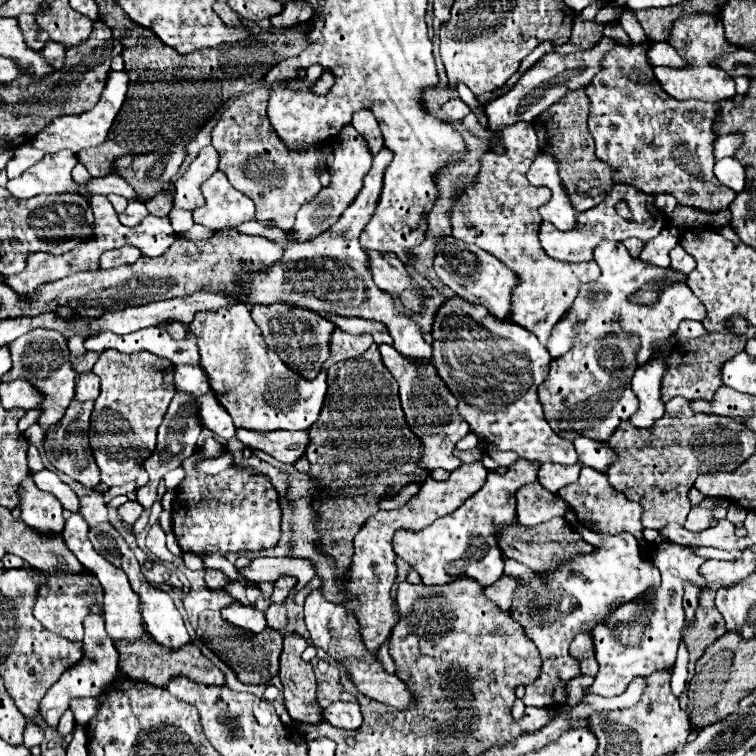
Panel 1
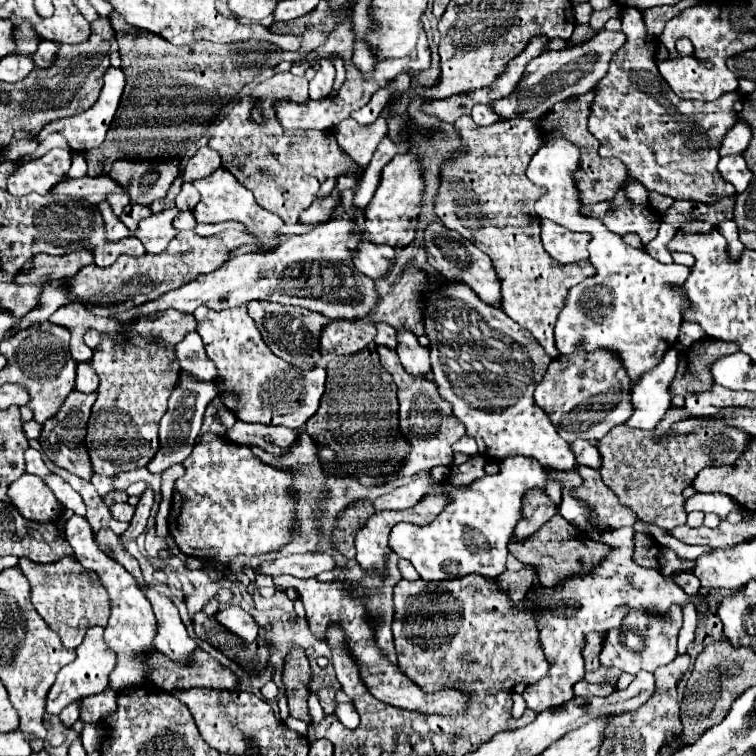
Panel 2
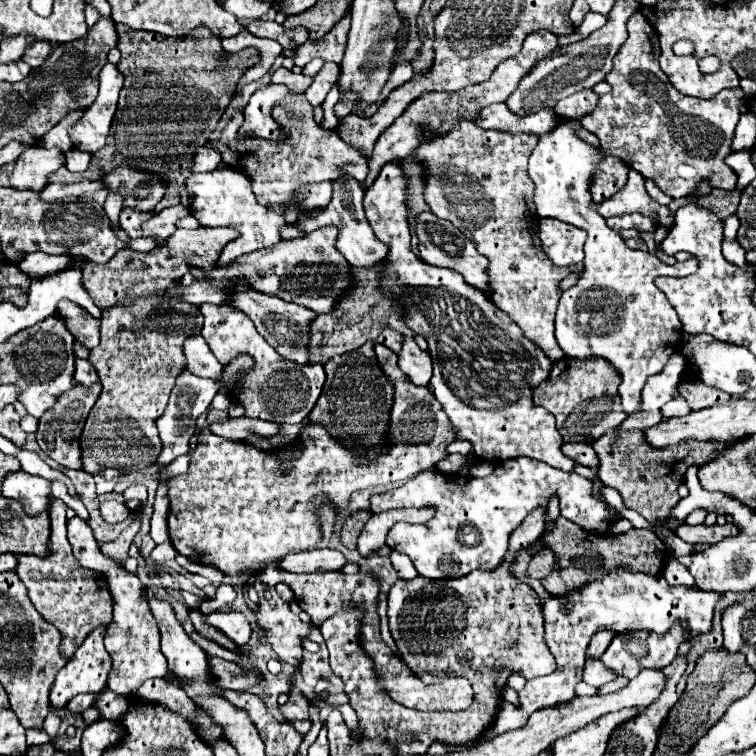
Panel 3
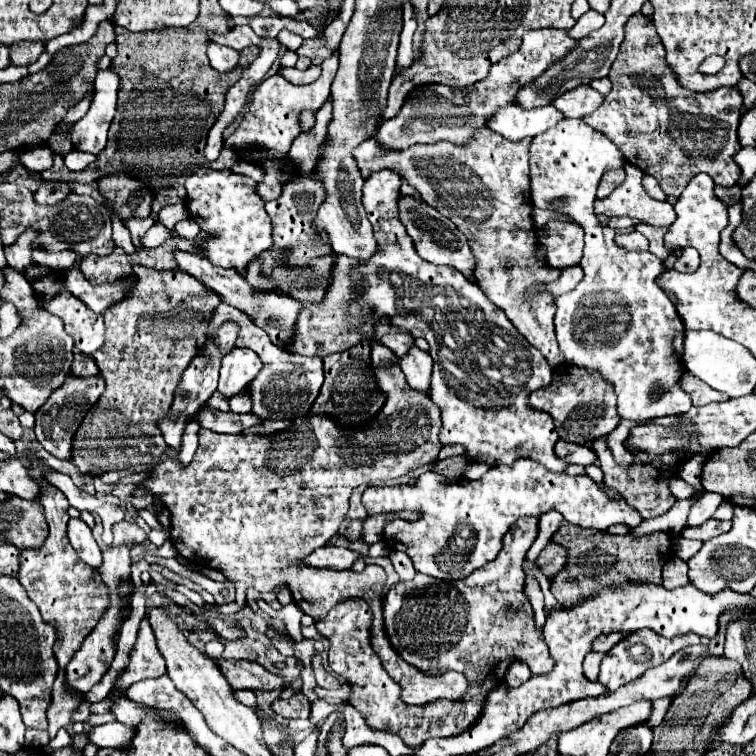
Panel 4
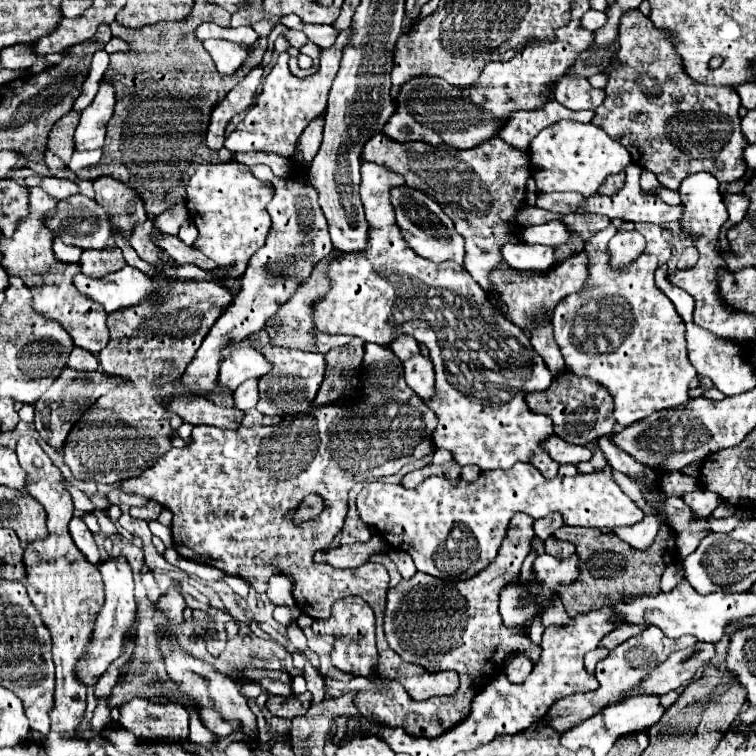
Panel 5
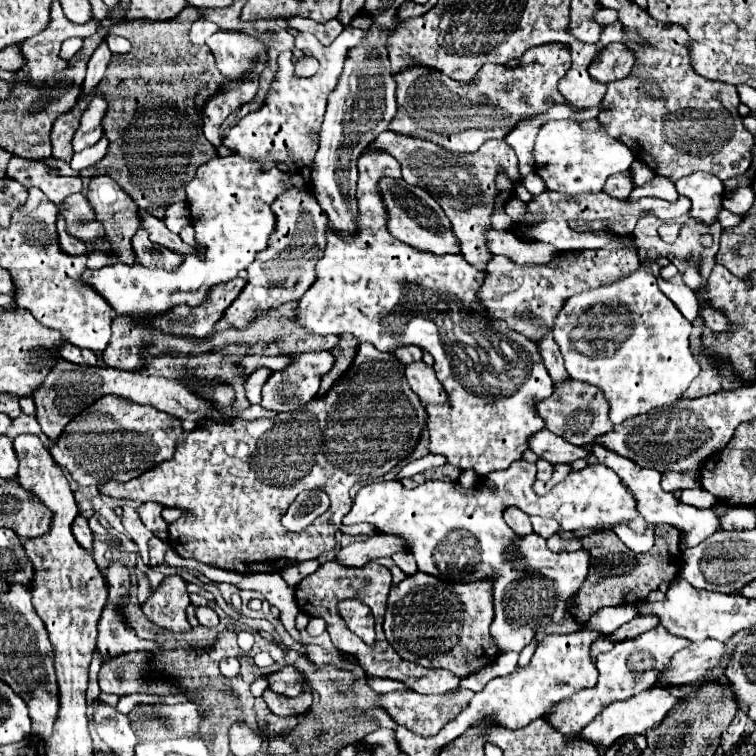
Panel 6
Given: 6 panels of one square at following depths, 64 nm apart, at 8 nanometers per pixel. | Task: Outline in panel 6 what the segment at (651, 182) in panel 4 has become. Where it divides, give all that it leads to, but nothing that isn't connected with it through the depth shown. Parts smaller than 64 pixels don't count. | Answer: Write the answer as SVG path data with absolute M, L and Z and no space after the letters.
M638 160L632 164L630 170L634 172L634 182L636 182L636 186L644 186L644 184L648 184L648 182L654 178L654 172L652 172L650 168L646 168L646 164L642 164L642 162L638 162Z

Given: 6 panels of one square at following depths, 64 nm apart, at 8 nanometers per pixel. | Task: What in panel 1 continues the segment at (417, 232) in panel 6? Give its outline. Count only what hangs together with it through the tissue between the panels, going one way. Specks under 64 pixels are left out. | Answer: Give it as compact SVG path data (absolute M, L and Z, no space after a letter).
M454 236L440 238L438 256L434 258L434 270L446 286L450 286L464 300L470 300L470 304L484 306L498 320L510 320L510 292L514 292L514 288L518 286L518 276L514 276L514 270L506 268L500 260L490 256L482 248L456 240Z

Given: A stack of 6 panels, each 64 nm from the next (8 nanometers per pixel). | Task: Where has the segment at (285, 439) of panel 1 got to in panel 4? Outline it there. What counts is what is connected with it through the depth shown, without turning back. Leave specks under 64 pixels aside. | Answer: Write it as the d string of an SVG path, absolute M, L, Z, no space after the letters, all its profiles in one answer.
M204 406L198 416L194 416L202 424L202 428L208 428L212 432L222 432L222 434L242 434L244 428L258 426L262 420L254 414L232 414L232 412L220 412L214 408Z

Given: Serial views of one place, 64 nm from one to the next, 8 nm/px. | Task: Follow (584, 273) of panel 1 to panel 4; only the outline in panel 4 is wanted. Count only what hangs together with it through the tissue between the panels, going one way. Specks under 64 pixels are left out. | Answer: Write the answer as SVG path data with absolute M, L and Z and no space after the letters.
M478 128L478 136L466 145L441 141L430 144L428 150L434 152L420 150L420 144L402 152L384 150L370 138L354 150L354 160L364 180L370 172L382 168L398 172L422 194L426 204L450 218L470 242L472 254L476 256L476 282L482 292L506 312L518 332L546 356L552 368L564 364L554 336L554 298L550 292L528 292L534 284L548 284L558 278L558 270L534 254L538 238L532 222L534 206L528 176L530 140L510 142L490 128Z

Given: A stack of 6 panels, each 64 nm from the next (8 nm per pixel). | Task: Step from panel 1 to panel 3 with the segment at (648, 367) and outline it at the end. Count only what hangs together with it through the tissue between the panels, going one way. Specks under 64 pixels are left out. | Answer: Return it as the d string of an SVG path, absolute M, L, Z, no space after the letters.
M674 352L674 356L670 356L670 360L666 362L666 368L654 376L650 376L650 380L646 380L646 388L642 388L642 404L640 404L640 412L636 412L634 416L628 416L620 428L628 430L628 428L652 428L656 422L662 420L660 408L670 402L674 396L678 396L678 382L684 370L684 356L680 352Z

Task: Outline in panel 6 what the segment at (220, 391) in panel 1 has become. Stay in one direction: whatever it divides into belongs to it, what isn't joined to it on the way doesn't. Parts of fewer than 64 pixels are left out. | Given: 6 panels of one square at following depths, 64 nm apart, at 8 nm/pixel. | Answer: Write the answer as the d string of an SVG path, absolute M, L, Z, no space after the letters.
M304 352L304 354L292 354L292 364L286 368L272 372L262 388L262 402L260 406L272 412L292 412L302 408L306 402L310 402L320 388L322 376L332 368L334 356L330 352Z

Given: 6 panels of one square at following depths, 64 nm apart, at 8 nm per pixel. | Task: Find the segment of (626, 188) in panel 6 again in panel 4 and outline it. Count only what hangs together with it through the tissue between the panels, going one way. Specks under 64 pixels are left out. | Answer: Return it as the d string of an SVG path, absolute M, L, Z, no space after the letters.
M614 168L610 172L606 172L606 176L602 176L600 184L598 184L598 192L596 198L606 198L610 196L610 192L614 192L614 188L618 188L618 184L622 184L624 180L624 168Z

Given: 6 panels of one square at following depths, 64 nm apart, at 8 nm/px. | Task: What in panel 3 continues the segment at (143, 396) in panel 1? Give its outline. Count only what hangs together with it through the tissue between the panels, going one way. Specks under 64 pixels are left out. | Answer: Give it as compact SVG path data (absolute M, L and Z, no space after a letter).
M148 294L128 306L114 306L100 316L100 346L90 352L90 364L96 368L102 384L100 398L88 414L84 432L80 438L84 470L100 474L104 478L116 478L120 474L142 472L152 466L162 450L156 430L156 420L162 416L170 390L176 384L178 374L186 368L182 344L188 336L200 334L202 314L196 306L178 300L160 300L160 294Z

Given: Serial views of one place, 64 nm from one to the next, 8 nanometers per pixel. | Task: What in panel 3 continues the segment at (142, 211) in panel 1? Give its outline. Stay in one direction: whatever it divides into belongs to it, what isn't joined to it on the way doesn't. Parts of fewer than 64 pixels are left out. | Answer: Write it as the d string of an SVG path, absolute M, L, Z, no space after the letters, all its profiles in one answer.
M124 208L120 214L120 226L132 236L138 238L140 234L140 226L144 220L148 220L152 216L152 212L142 212L142 210L132 210L132 208Z

